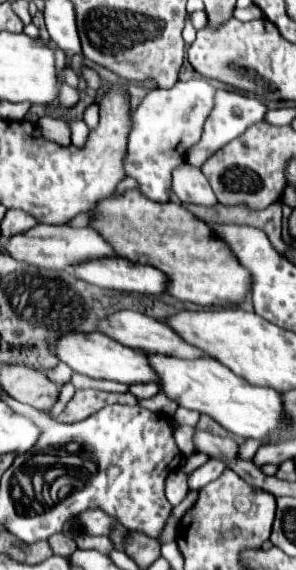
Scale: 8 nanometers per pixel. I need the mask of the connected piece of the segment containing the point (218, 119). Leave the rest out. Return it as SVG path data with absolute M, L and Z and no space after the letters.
M219 89L215 93L215 105L213 111L209 113L207 121L205 121L205 129L203 129L203 137L199 139L199 143L195 143L191 147L191 151L187 153L187 161L195 167L201 167L205 163L205 159L215 153L217 149L221 149L223 145L227 145L229 141L233 141L235 137L239 137L241 133L245 133L245 129L257 121L261 121L267 113L267 107L255 99L255 97L247 97L247 95L239 95L233 91L223 91Z

